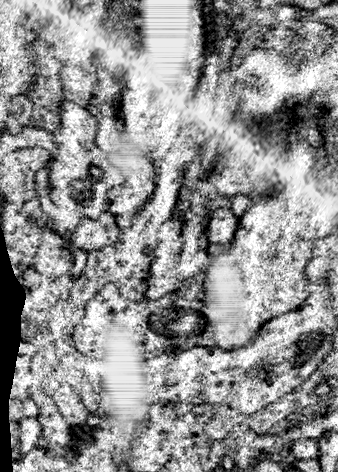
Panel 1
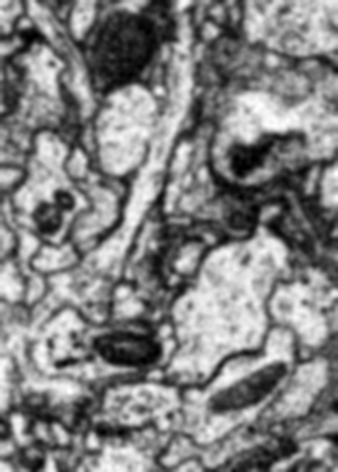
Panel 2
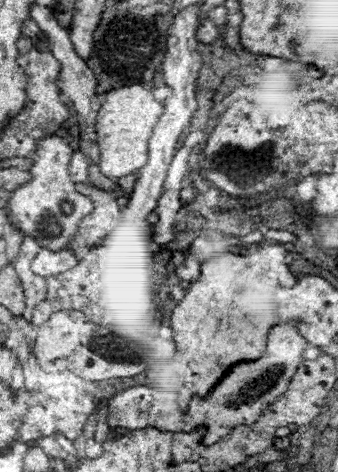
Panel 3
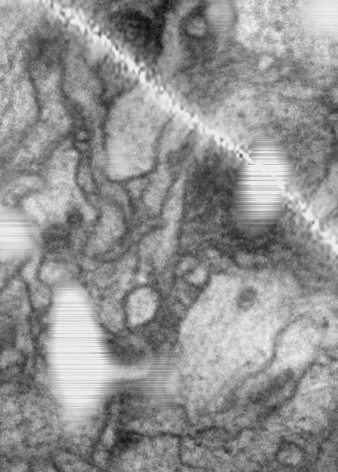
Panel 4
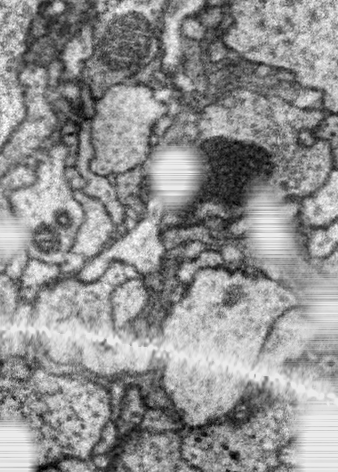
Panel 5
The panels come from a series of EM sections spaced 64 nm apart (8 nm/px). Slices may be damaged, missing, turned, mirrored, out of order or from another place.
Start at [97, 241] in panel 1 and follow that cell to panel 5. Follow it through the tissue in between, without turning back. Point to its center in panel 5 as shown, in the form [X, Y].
[36, 274]

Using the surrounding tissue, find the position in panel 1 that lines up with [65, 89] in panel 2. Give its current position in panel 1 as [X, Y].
[95, 65]

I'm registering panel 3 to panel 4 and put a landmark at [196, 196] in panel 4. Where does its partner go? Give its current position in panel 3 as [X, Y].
[189, 192]

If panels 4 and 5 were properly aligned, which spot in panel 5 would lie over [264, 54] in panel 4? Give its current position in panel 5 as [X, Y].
[264, 58]

